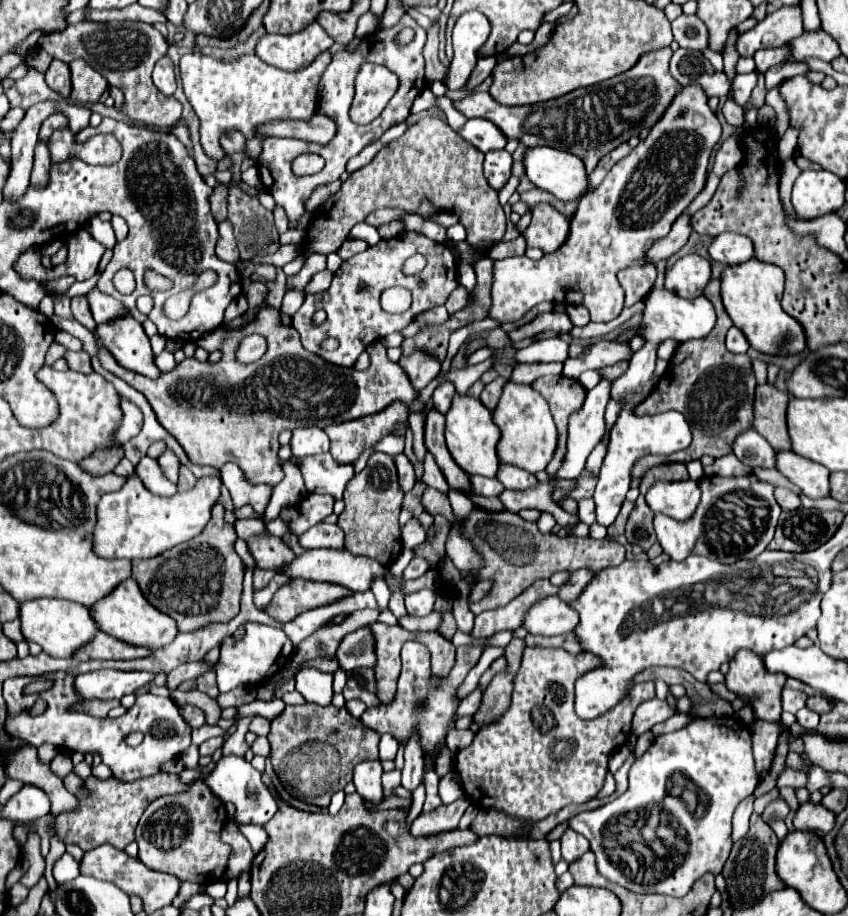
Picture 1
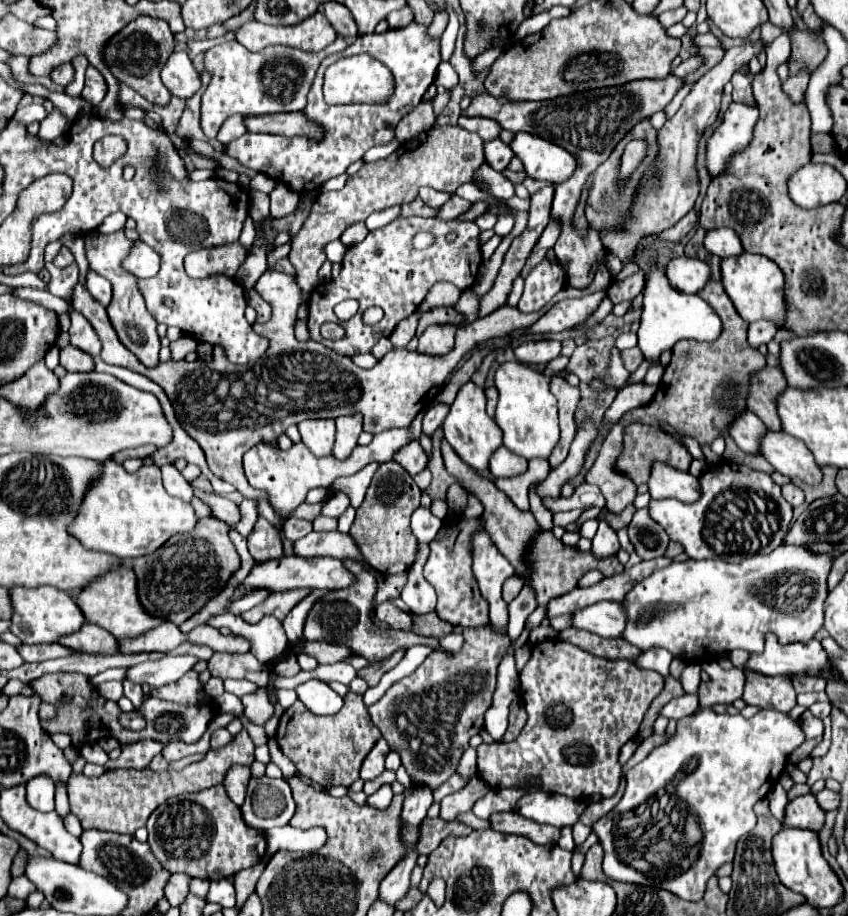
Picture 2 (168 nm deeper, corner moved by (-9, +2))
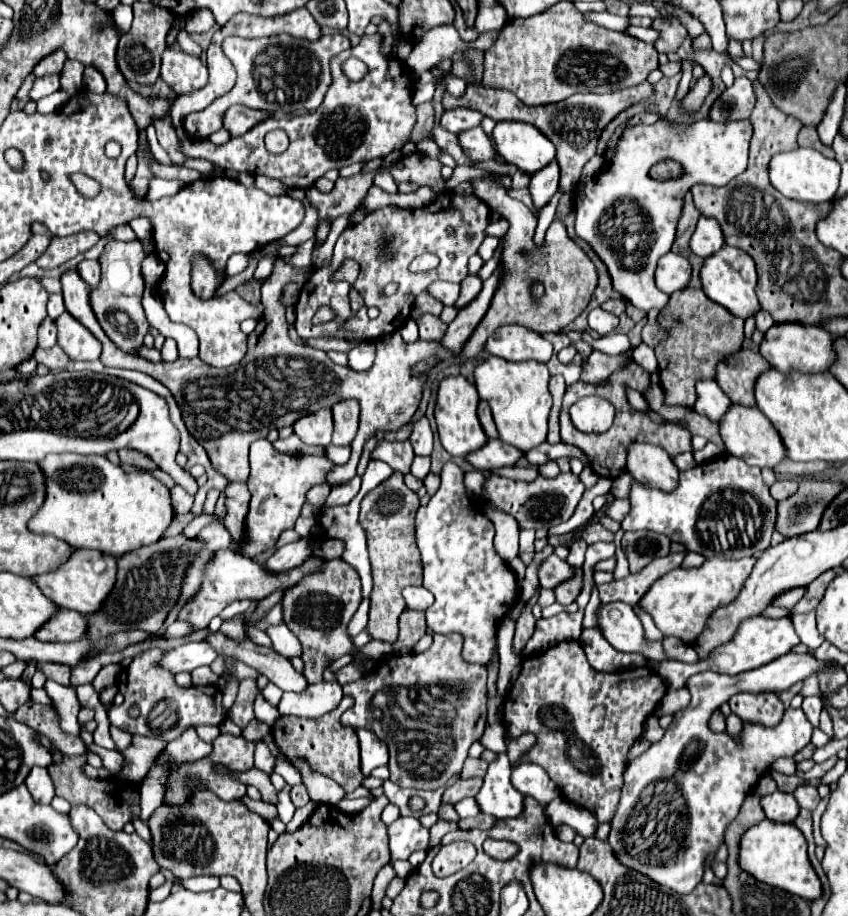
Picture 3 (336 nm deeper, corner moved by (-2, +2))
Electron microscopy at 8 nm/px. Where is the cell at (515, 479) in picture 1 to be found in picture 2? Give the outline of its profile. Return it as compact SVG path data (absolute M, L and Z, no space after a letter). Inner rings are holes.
M500 447L492 459L490 459L490 473L494 477L514 477L514 475L522 475L522 471L526 471L528 461L522 459L520 455L510 453L506 447Z

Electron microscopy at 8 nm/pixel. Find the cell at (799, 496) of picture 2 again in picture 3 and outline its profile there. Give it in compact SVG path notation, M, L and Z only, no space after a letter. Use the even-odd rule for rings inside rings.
M793 479L775 481L769 489L771 489L771 497L773 497L773 499L783 501L783 499L787 499L789 495L793 495L793 493L797 491L797 481L793 481Z

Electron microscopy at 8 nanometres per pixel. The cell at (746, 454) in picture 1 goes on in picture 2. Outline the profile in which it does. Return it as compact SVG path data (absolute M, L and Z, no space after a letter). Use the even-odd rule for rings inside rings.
M746 411L736 419L730 427L730 437L736 441L736 445L750 455L758 455L758 443L762 443L762 437L766 435L766 427L760 423L760 419L752 413Z

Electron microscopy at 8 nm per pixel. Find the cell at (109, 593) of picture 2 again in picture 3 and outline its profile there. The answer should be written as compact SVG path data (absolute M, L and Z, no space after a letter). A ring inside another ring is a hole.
M73 549L69 559L63 563L63 567L57 567L55 571L51 571L47 575L35 575L31 579L43 591L43 595L47 595L59 607L73 609L73 611L79 611L81 615L87 615L101 607L101 603L109 595L111 587L115 585L115 573L117 573L115 557L103 555L101 551Z

